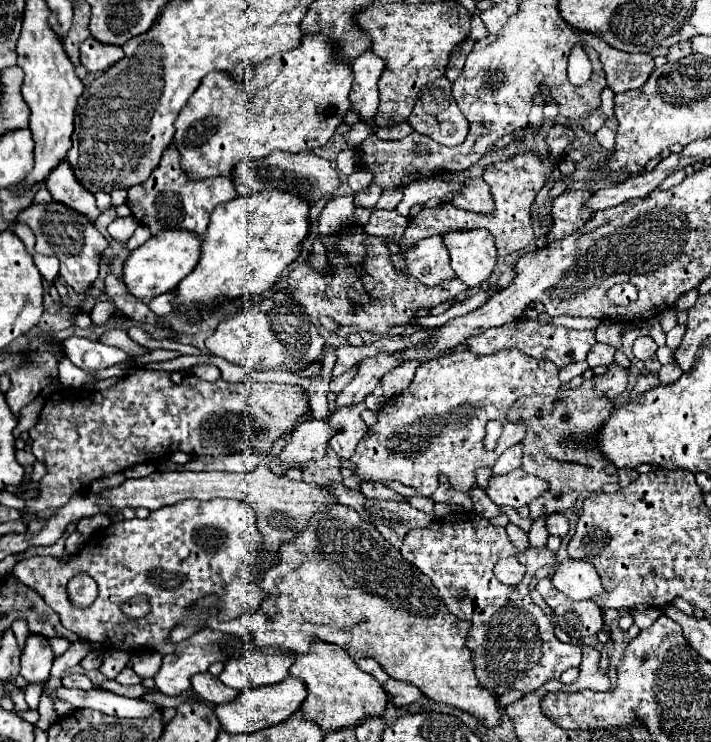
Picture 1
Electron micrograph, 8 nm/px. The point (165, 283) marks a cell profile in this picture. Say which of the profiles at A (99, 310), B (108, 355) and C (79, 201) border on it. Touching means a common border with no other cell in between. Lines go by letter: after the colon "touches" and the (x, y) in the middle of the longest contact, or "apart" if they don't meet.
A: apart
B: apart
C: apart

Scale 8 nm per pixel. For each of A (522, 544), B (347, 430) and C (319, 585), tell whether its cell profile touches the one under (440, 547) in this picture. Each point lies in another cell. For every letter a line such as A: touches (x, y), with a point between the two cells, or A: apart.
A: touches (513, 544)
B: apart
C: touches (453, 615)

